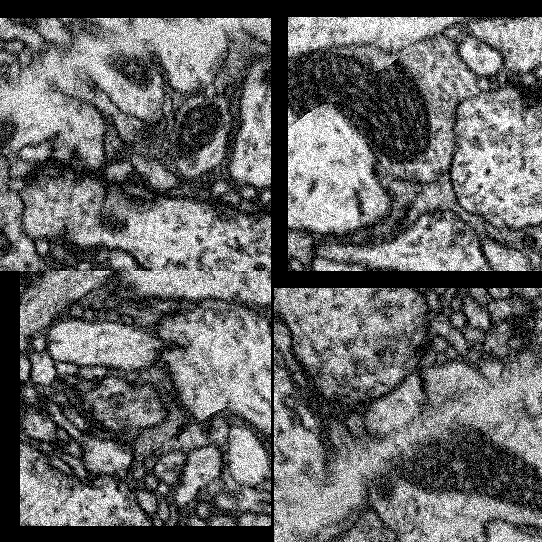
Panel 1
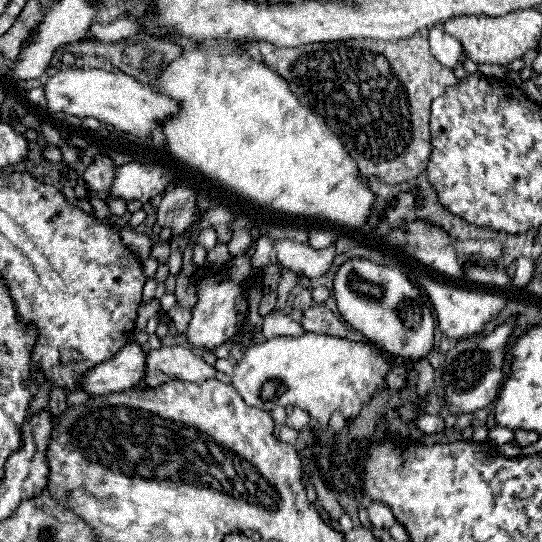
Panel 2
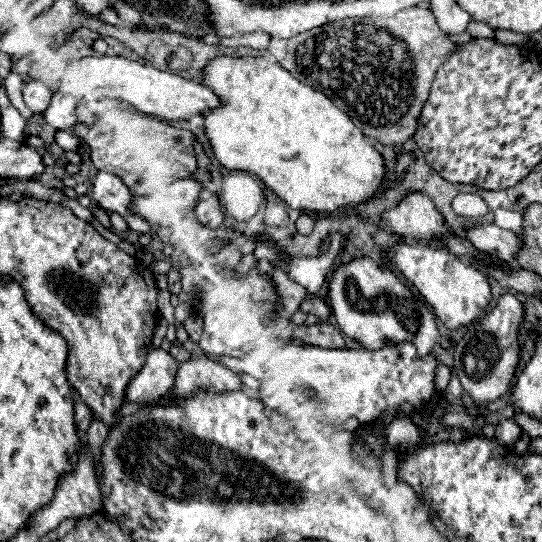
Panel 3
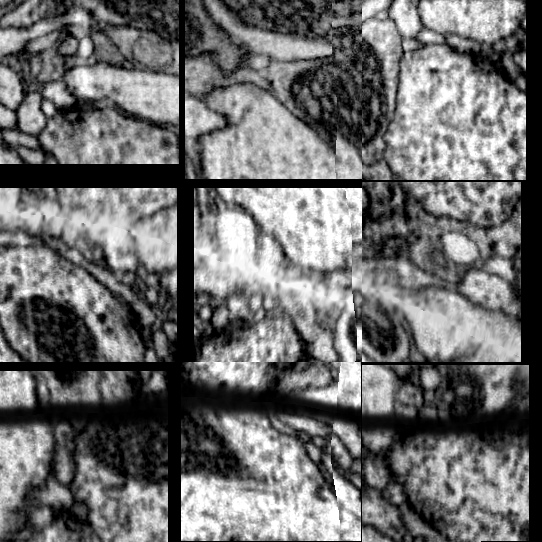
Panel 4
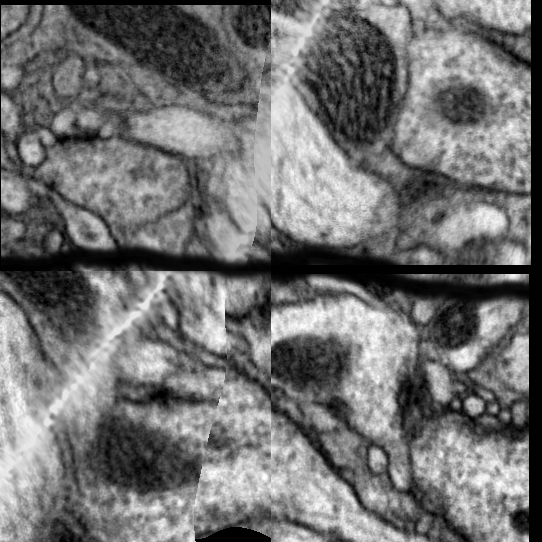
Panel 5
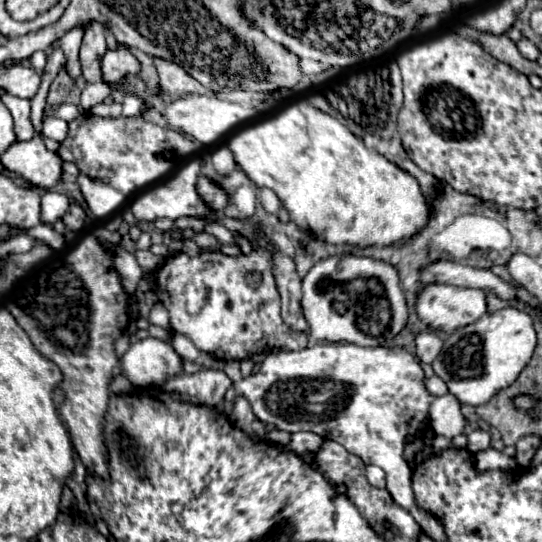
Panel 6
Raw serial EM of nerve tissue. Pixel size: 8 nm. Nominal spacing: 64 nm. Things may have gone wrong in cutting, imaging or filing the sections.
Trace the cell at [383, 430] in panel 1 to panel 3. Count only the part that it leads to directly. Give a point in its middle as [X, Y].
[159, 376]

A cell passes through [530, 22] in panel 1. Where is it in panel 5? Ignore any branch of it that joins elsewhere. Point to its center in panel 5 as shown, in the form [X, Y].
[512, 12]

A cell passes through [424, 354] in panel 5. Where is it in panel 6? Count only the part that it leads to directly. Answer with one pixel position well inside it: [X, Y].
[437, 389]

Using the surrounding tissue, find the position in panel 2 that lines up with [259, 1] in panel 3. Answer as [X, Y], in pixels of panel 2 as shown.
[252, 2]

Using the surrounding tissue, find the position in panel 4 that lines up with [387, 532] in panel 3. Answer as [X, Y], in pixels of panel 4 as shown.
[355, 505]

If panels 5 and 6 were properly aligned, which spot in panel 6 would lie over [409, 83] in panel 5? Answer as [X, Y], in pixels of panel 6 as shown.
[406, 87]

